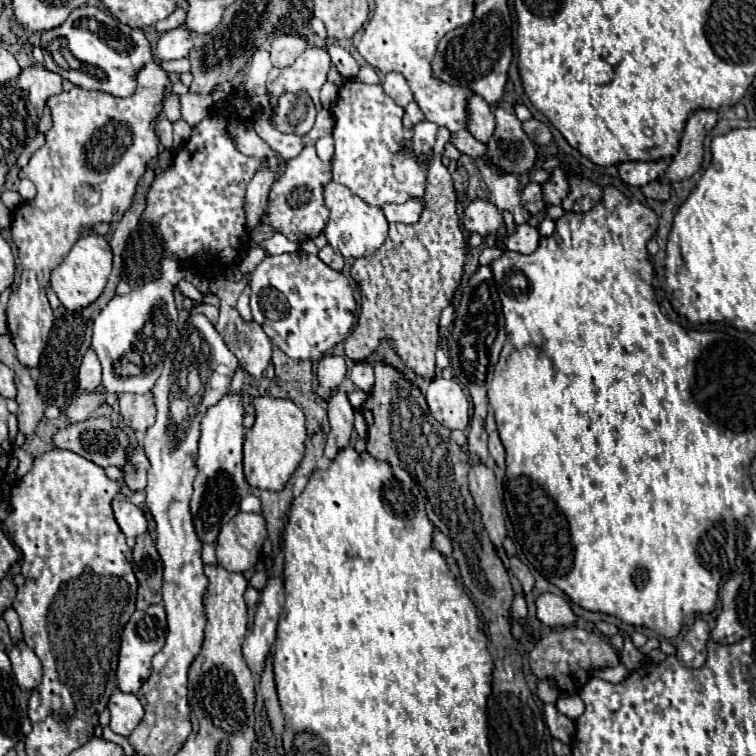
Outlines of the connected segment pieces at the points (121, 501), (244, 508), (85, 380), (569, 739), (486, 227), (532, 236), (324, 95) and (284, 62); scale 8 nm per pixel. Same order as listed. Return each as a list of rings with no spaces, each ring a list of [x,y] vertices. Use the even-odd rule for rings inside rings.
[[[119,494],[113,500],[113,512],[115,512],[115,520],[117,520],[121,532],[127,538],[137,538],[137,536],[145,534],[147,520],[145,520],[143,512],[135,504],[131,504],[127,498],[123,498],[123,494]]]
[[[243,496],[239,502],[239,510],[241,512],[261,512],[261,502],[257,496]]]
[[[89,350],[83,356],[81,368],[79,368],[79,386],[87,392],[95,392],[99,384],[101,384],[101,364],[99,364],[95,352]]]
[[[555,704],[544,705],[544,718],[550,734],[565,744],[572,744],[575,736],[574,721],[560,714]]]
[[[473,200],[467,204],[461,222],[467,232],[489,236],[499,230],[499,226],[503,224],[503,216],[489,200]]]
[[[521,224],[521,228],[515,228],[513,234],[507,236],[505,248],[511,252],[519,252],[519,254],[529,254],[537,248],[539,244],[539,232],[537,228],[531,228],[529,224]]]
[[[325,82],[323,88],[321,88],[321,92],[319,92],[319,102],[321,102],[321,106],[323,106],[325,110],[331,110],[333,104],[335,104],[335,100],[337,100],[337,88],[333,86],[333,82]]]
[[[281,36],[271,42],[271,62],[275,68],[287,68],[305,50],[307,42],[301,36]]]

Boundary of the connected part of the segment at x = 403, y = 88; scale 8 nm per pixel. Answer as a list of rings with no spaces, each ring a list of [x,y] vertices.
[[[391,72],[391,74],[385,76],[383,90],[389,98],[395,100],[397,106],[407,106],[413,100],[413,94],[411,94],[411,88],[409,88],[407,80],[397,72]]]

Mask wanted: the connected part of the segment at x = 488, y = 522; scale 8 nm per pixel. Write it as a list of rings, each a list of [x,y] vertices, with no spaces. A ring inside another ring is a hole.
[[[475,464],[469,472],[469,490],[475,498],[475,506],[481,512],[483,526],[489,534],[493,548],[501,550],[505,542],[505,518],[503,518],[503,504],[495,488],[493,470],[483,464]]]

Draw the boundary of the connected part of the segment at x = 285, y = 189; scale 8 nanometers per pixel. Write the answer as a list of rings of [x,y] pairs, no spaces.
[[[305,144],[301,154],[287,162],[281,178],[269,192],[269,206],[263,216],[263,224],[269,224],[275,232],[285,234],[291,242],[305,242],[319,236],[329,220],[329,212],[323,204],[323,186],[331,180],[331,164],[323,162],[313,144]]]

